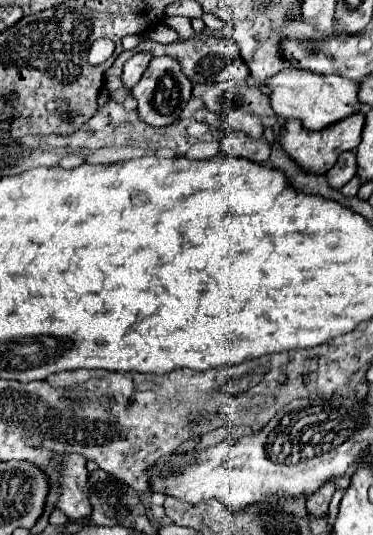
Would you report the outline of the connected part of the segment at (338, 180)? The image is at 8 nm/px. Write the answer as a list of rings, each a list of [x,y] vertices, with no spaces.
[[[343,152],[337,160],[337,164],[327,172],[329,176],[329,184],[333,188],[341,188],[345,186],[353,176],[357,174],[357,158],[355,158],[355,152]]]

